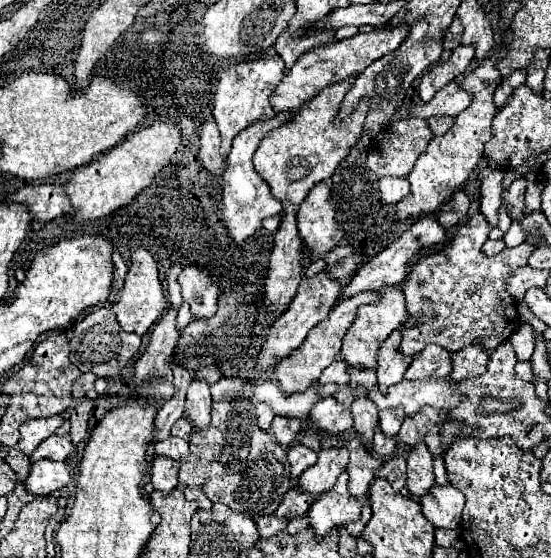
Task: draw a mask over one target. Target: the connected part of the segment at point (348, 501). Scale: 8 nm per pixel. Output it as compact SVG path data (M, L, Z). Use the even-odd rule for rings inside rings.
M344 472L330 492L314 500L306 516L310 518L310 528L314 530L316 540L320 540L328 530L358 520L360 508L362 502L348 492L348 474Z

